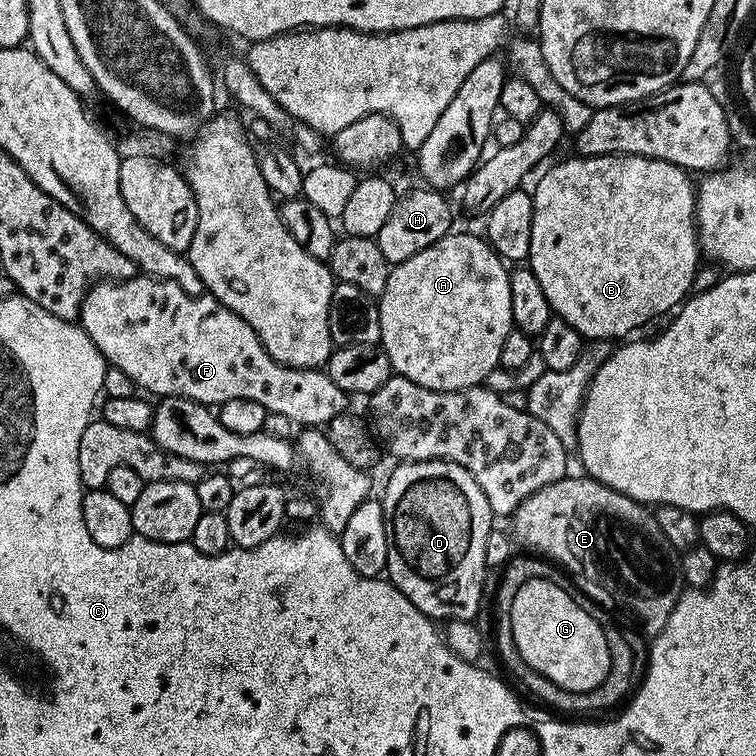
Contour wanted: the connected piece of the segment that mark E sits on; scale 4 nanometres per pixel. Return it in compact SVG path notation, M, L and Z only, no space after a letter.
M569 474L530 494L530 498L517 506L510 517L511 535L519 543L521 540L526 547L533 548L536 551L533 553L565 569L568 567L573 578L581 580L588 587L585 588L587 595L598 598L599 603L609 610L615 612L616 608L617 617L625 616L632 620L631 627L637 633L654 638L666 626L674 606L680 601L681 592L686 588L684 577L680 574L677 553L659 530L653 513L645 505L631 500L629 496L623 496L598 480L580 476Z

